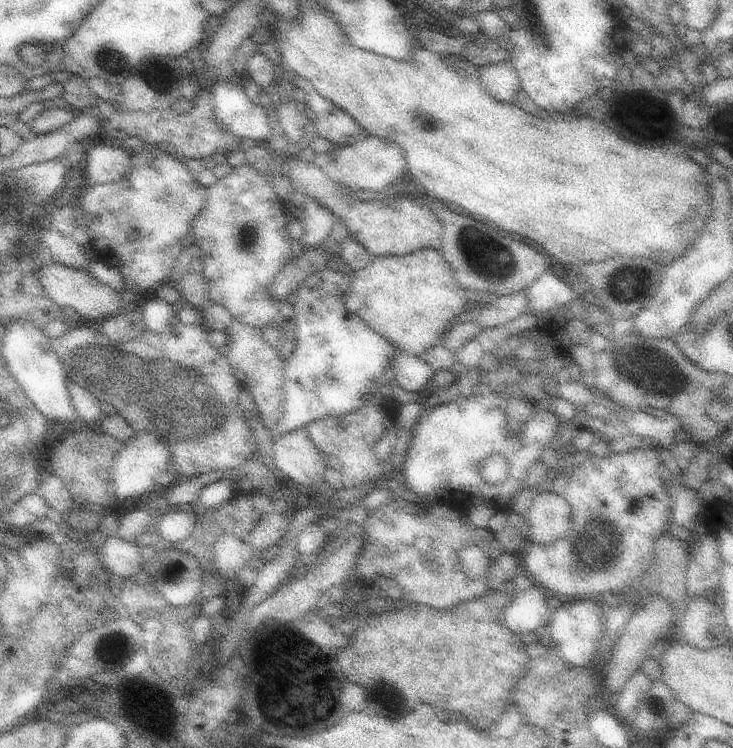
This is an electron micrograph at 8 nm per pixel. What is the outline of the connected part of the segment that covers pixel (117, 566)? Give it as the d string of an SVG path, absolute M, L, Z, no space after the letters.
M107 530L103 534L105 536L99 546L99 556L105 570L121 576L123 580L135 578L143 570L143 558L137 546L117 534L107 534Z

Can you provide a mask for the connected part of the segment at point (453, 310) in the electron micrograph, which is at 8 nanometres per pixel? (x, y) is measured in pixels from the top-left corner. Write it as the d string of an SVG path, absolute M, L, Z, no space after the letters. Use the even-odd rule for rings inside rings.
M421 248L405 256L377 256L369 266L351 276L351 288L345 294L345 308L357 314L373 332L385 338L399 352L409 352L421 356L437 344L443 344L443 336L467 312L467 294L461 290L453 278L453 268L445 256L433 248Z

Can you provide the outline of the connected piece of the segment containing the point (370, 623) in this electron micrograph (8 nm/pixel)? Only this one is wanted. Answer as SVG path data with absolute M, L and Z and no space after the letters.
M505 582L499 590L489 588L485 596L457 604L451 610L433 610L431 606L423 604L405 604L405 608L391 608L379 614L369 614L369 594L365 592L359 600L349 600L347 604L353 620L357 620L357 616L365 616L365 626L359 628L355 622L349 644L337 650L335 658L343 676L349 682L365 688L369 708L381 716L389 716L391 712L395 714L405 708L411 710L415 704L423 702L449 714L461 714L469 722L477 724L479 730L485 730L493 726L493 722L509 704L513 704L513 686L525 674L529 664L527 644L523 644L519 636L501 622L503 608L509 606L517 594L519 588L513 582Z

